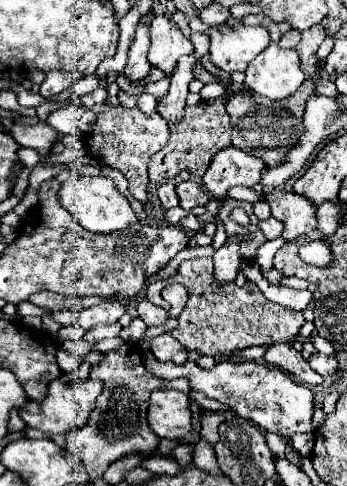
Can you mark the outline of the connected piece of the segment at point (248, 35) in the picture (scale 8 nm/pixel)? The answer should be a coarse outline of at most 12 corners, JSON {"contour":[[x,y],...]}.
{"contour":[[265,25],[207,27],[209,57],[227,73],[245,71],[271,43]]}

